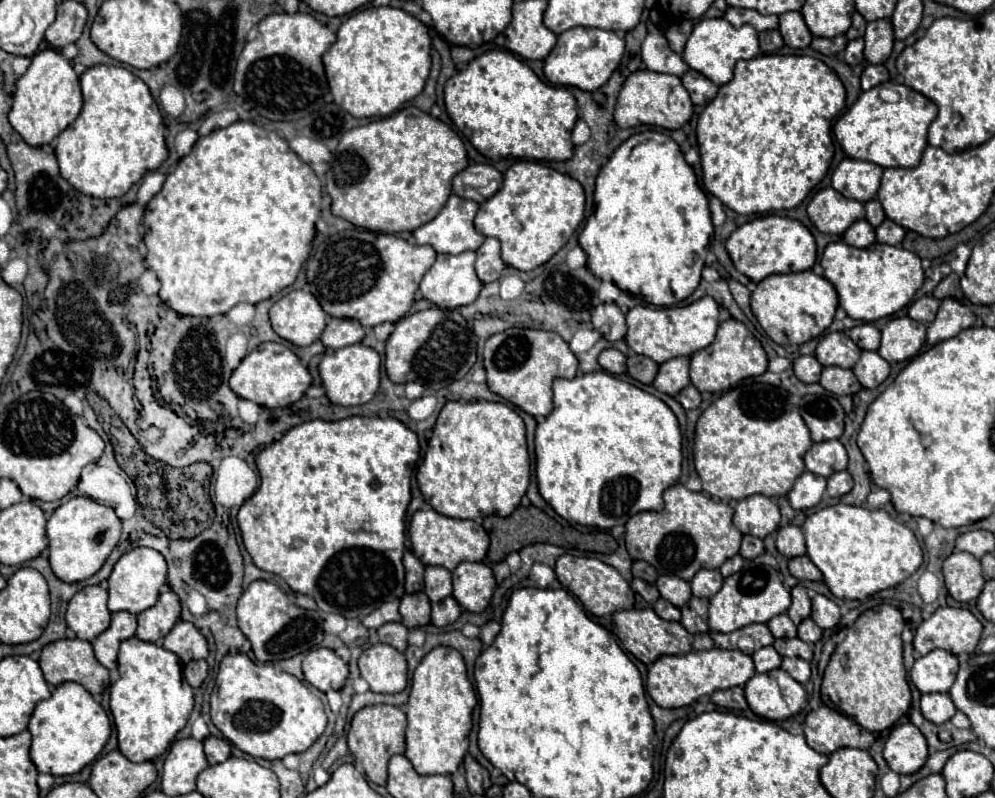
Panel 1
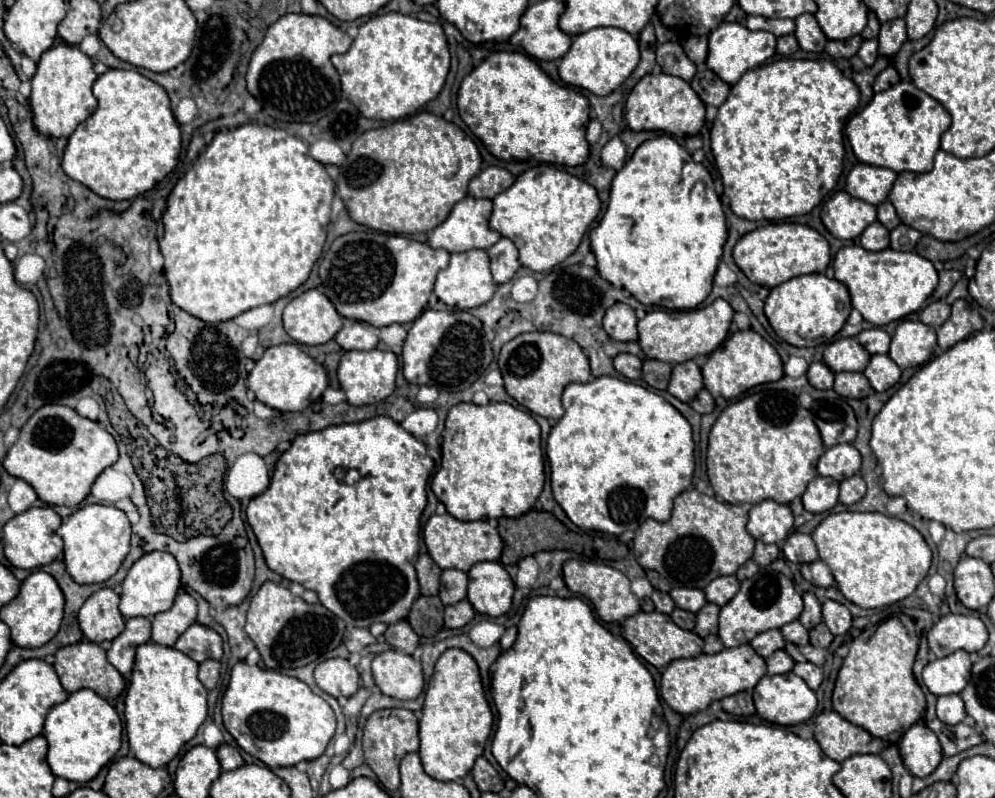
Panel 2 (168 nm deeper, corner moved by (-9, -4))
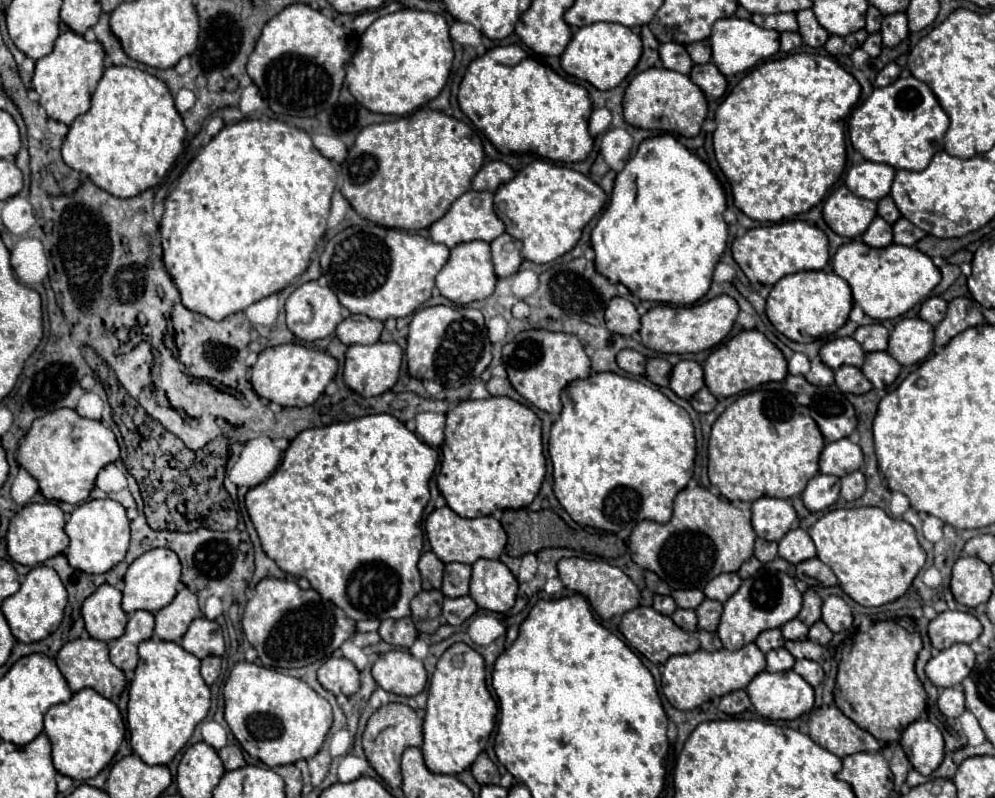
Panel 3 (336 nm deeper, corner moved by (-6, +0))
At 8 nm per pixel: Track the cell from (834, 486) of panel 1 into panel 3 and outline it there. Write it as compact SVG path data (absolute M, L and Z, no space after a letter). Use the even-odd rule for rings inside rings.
M854 471L846 477L842 477L842 489L840 489L840 495L846 499L846 501L854 501L858 499L866 489L866 479L864 479L864 473L862 471Z

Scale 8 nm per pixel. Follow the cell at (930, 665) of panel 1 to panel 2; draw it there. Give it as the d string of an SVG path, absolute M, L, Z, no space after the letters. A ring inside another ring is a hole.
M955 651L943 659L935 659L923 669L923 683L933 695L961 693L971 677L971 661L967 651Z

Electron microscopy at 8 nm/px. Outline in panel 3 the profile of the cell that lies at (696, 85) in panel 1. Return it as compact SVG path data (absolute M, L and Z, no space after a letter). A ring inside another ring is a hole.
M712 61L704 63L704 65L694 65L694 69L690 73L690 79L704 91L704 95L708 99L722 97L726 87L728 87L726 77L718 71L718 67Z

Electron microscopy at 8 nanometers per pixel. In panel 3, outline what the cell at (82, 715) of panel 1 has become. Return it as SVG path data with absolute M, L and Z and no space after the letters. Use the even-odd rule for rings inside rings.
M82 689L70 701L54 705L44 717L44 731L52 743L52 759L58 773L84 781L96 777L116 755L126 735L126 725L120 709L94 689Z

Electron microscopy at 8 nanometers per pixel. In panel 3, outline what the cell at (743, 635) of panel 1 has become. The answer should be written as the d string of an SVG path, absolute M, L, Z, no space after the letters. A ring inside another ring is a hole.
M768 629L768 631L762 631L756 641L754 641L764 653L772 651L772 649L778 649L778 647L784 647L784 637L780 633L780 629Z

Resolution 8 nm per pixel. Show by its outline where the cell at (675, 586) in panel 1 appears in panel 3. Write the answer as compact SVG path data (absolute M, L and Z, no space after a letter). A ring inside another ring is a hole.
M682 589L682 591L672 593L672 599L682 609L696 609L704 601L704 597L706 595L702 589Z

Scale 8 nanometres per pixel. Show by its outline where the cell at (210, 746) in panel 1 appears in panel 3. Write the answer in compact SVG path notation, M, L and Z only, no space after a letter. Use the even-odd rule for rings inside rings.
M226 745L224 749L220 749L220 751L218 751L218 755L220 755L220 759L222 759L222 763L224 763L226 771L240 769L240 767L244 767L244 765L246 765L244 755L242 755L242 749L240 749L240 747L236 747L236 745Z

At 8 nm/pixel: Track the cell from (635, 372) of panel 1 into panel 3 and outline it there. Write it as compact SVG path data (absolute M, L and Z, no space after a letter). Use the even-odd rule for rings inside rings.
M654 357L654 359L648 359L648 363L646 363L646 377L654 385L666 387L668 385L668 379L670 379L670 371L672 371L672 365L666 359Z

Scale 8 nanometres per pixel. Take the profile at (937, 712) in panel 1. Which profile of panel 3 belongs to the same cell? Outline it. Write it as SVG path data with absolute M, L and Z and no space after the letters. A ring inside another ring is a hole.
M948 687L940 691L938 697L938 707L946 717L960 717L966 707L964 707L964 691L962 687Z

